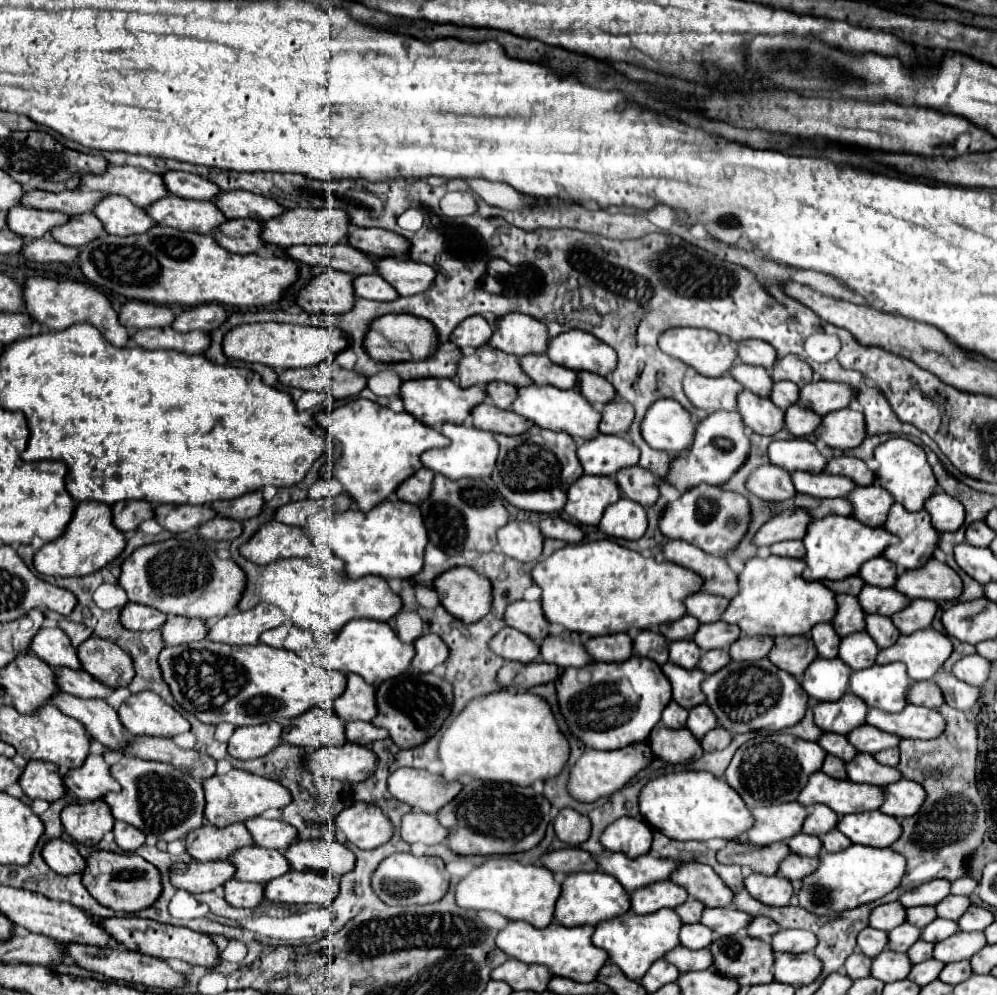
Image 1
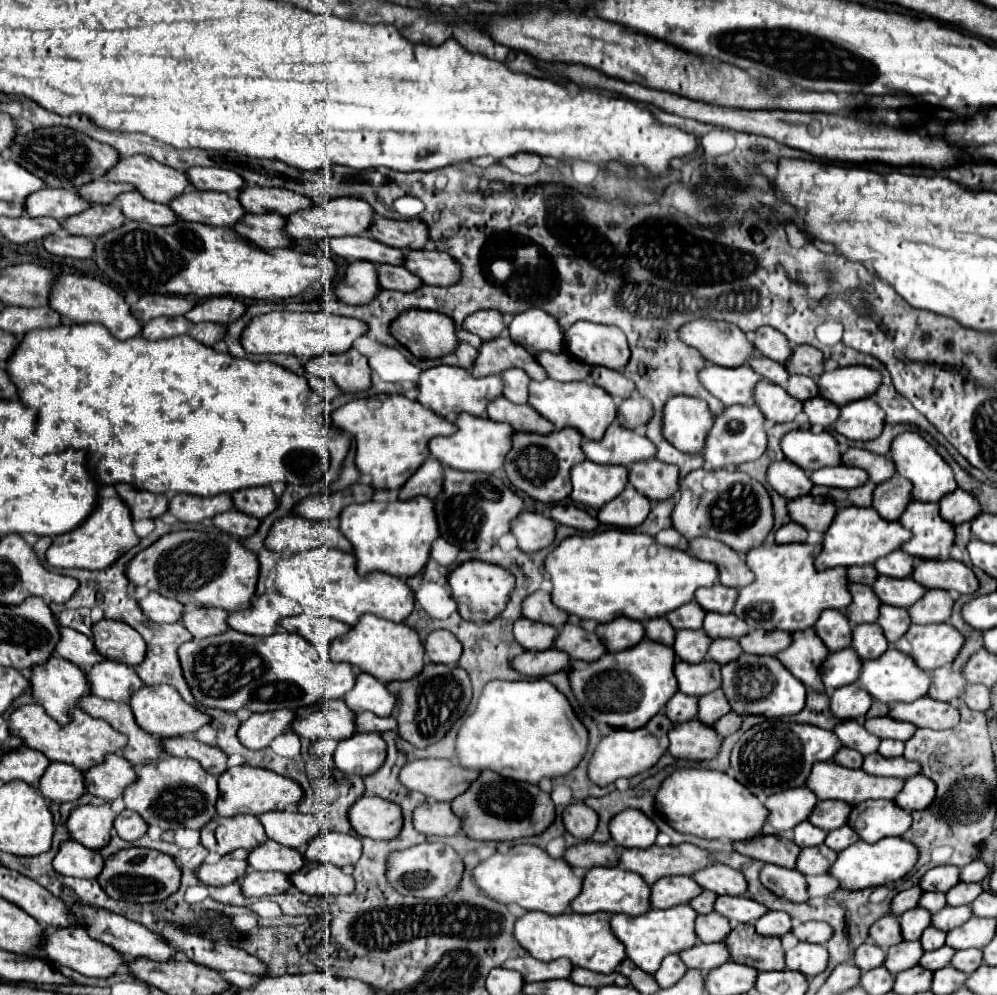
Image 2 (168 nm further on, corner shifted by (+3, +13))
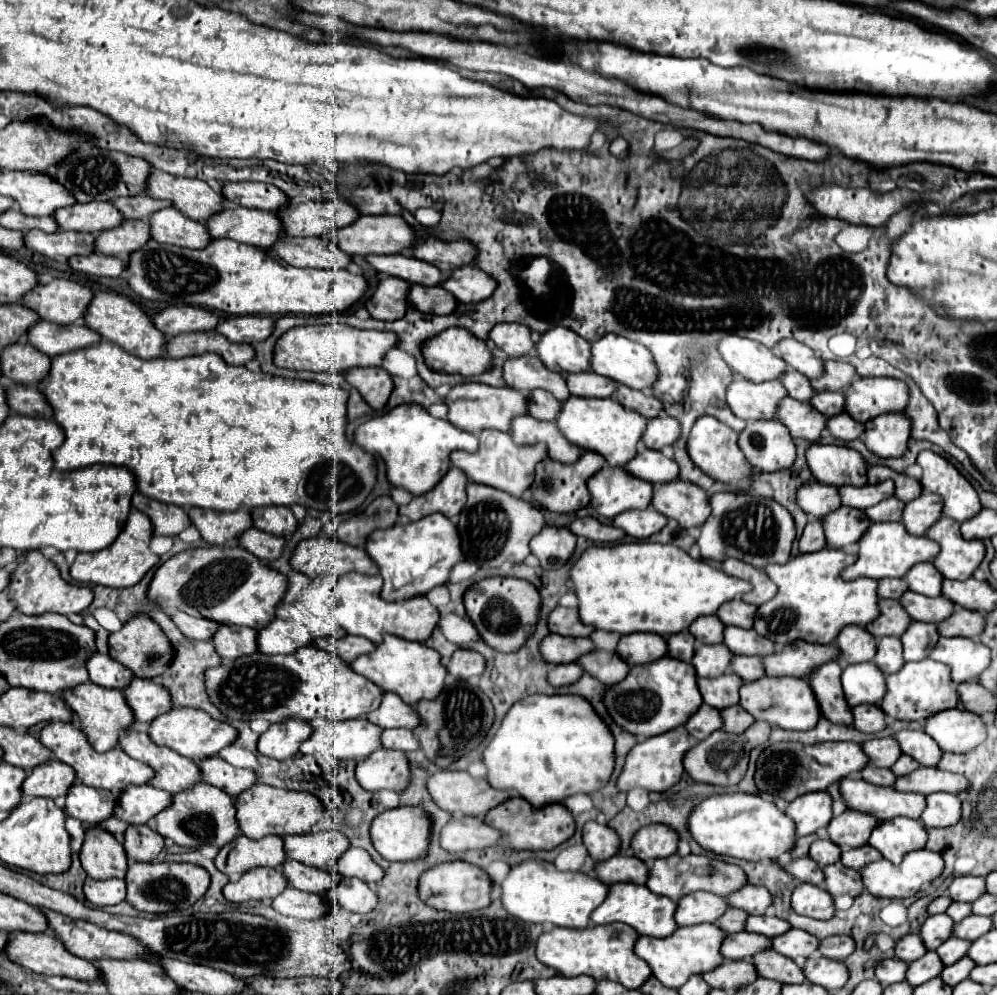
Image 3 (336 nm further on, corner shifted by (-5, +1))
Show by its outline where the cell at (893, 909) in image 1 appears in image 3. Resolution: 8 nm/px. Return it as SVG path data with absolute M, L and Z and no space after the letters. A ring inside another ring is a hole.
M939 896L939 898L935 898L935 900L927 906L927 914L941 914L941 912L945 912L945 910L949 908L949 904L951 904L951 898Z

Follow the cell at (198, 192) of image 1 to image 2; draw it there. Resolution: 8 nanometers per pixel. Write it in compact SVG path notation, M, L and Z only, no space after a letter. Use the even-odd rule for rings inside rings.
M197 166L193 170L187 170L187 176L197 190L239 194L245 188L245 180L239 174L235 174L233 170L225 170L225 168L201 168L201 166Z

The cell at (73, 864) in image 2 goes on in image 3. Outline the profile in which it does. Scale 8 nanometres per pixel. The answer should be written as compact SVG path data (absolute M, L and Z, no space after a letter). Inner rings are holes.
M87 878L83 884L83 894L87 902L95 906L111 906L125 900L125 882L121 878L93 880Z

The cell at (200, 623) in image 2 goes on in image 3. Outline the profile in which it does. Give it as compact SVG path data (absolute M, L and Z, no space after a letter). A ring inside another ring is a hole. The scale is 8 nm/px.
M219 626L219 630L213 634L213 646L215 652L223 660L235 660L243 654L253 654L257 650L255 642L257 630L245 628L245 626Z

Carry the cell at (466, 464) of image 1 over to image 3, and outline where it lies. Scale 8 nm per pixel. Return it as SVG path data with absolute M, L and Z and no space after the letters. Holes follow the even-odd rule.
M483 430L479 434L479 450L469 454L463 450L455 450L449 460L451 466L459 468L465 472L465 476L471 482L481 482L485 486L493 486L497 490L503 490L513 496L521 496L533 482L535 474L535 464L547 458L547 448L541 444L515 444L507 432L499 430Z

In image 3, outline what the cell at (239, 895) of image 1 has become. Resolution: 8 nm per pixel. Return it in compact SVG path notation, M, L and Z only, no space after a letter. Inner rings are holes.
M287 886L279 894L279 898L273 898L271 906L279 914L295 916L295 918L307 918L307 920L321 918L331 908L331 904L323 896L309 894L309 892L301 892L301 890L291 888L291 886Z

